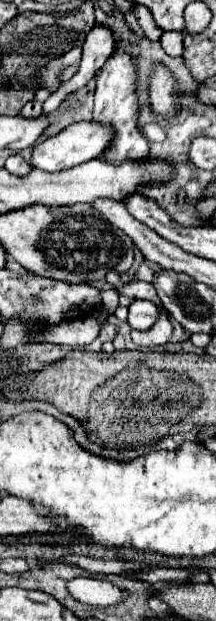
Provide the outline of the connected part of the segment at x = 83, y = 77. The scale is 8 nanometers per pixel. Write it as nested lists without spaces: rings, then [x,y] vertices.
[[[93,27],[85,37],[83,57],[81,57],[77,75],[73,75],[63,84],[61,82],[57,91],[47,97],[47,101],[43,103],[43,114],[54,112],[69,94],[85,87],[97,75],[97,71],[105,65],[107,55],[113,53],[113,47],[115,47],[113,33],[107,27]]]

